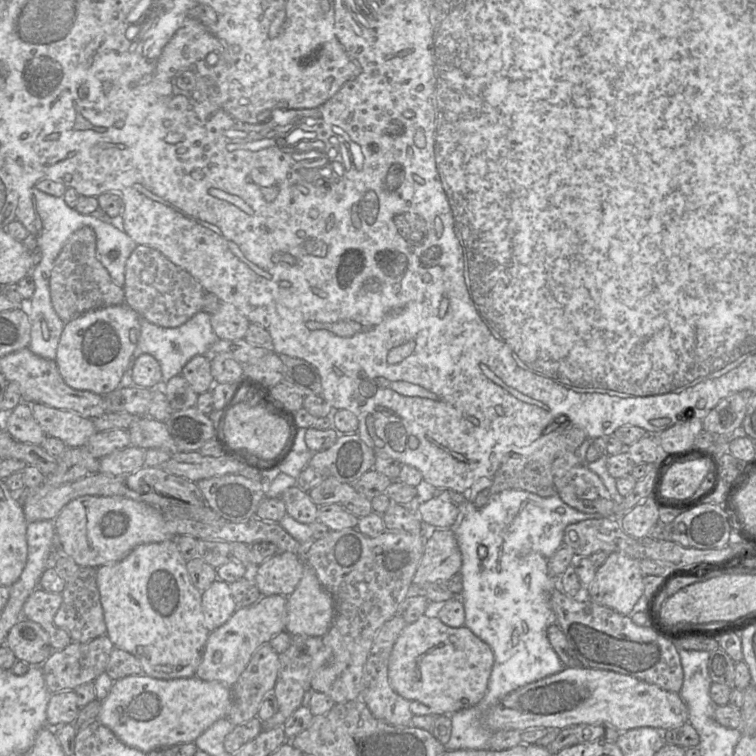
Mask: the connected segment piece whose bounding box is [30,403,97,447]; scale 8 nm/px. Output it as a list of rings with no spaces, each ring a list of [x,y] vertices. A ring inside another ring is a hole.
[[[33,404],[31,412],[47,436],[60,439],[66,447],[84,447],[97,431],[91,419],[74,412]]]

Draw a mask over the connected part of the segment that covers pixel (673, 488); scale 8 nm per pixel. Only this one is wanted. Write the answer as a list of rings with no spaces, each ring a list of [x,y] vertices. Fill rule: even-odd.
[[[707,460],[675,463],[665,472],[659,486],[662,499],[681,499],[691,496],[698,488],[709,467]]]

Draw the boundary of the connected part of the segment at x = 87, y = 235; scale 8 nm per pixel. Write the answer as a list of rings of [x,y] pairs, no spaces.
[[[92,228],[75,231],[57,256],[50,277],[50,296],[54,310],[66,324],[94,309],[123,304],[124,290],[110,277],[96,253],[96,235]]]

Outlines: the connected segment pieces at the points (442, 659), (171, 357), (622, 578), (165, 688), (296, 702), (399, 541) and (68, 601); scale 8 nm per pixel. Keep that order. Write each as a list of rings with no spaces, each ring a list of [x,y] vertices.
[[[422,615],[408,624],[400,633],[388,663],[388,679],[392,689],[410,703],[414,715],[452,715],[478,704],[485,696],[494,665],[491,647],[478,638],[469,628],[453,628],[438,617]]]
[[[201,310],[186,323],[176,328],[163,328],[142,319],[137,346],[132,354],[128,369],[121,378],[119,387],[126,388],[134,385],[132,367],[135,360],[142,354],[149,354],[158,361],[162,371],[162,386],[174,376],[181,375],[182,369],[193,357],[210,355],[211,346],[218,340],[212,329],[210,318],[211,314]]]
[[[614,552],[596,569],[586,593],[592,602],[629,616],[643,595],[643,577],[640,560]]]
[[[131,675],[114,681],[108,696],[101,701],[97,720],[125,745],[146,754],[195,743],[213,723],[227,718],[232,702],[231,687],[217,681],[204,681],[195,675],[172,680]]]
[[[278,679],[274,694],[278,702],[278,711],[268,720],[262,721],[262,729],[270,730],[283,726],[290,715],[302,706],[306,690],[300,683],[292,679]]]
[[[346,528],[342,530],[331,530],[324,538],[313,540],[309,543],[304,550],[302,555],[305,562],[308,563],[315,571],[317,578],[321,585],[331,594],[335,603],[335,617],[327,633],[322,637],[323,643],[331,649],[330,661],[320,668],[313,676],[311,681],[311,689],[316,692],[321,692],[328,695],[334,700],[335,703],[345,703],[348,701],[360,699],[361,692],[363,690],[363,672],[364,666],[369,656],[374,638],[381,628],[381,626],[396,615],[398,606],[400,603],[410,595],[410,586],[412,580],[417,571],[419,563],[421,561],[424,546],[425,546],[426,534],[424,532],[420,534],[412,534],[406,532],[391,532],[384,531],[376,537],[368,537],[358,531],[356,528]]]
[[[80,567],[74,580],[65,583],[65,588],[61,592],[62,604],[54,617],[54,623],[65,630],[73,642],[85,643],[107,633],[96,571],[96,568]]]

